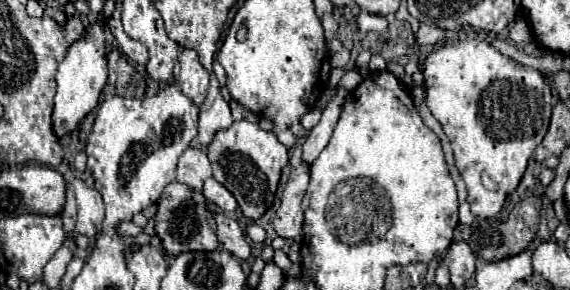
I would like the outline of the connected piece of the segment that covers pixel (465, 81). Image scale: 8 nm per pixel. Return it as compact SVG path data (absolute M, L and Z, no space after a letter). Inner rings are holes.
M464 40L430 52L424 62L424 86L426 104L432 116L442 124L442 130L452 144L456 168L460 170L460 176L468 188L472 214L478 218L496 216L502 210L508 194L516 190L528 160L548 132L552 114L550 86L546 84L542 72L516 64L514 60L496 52L484 40Z

